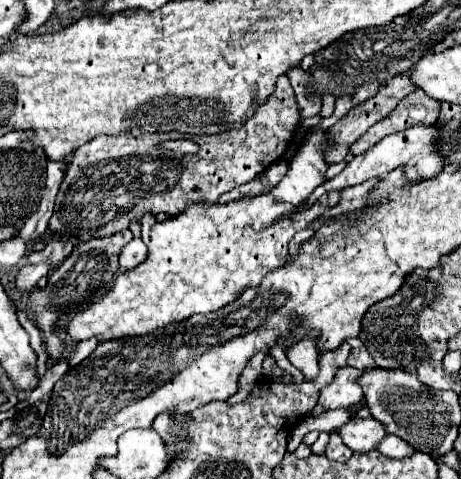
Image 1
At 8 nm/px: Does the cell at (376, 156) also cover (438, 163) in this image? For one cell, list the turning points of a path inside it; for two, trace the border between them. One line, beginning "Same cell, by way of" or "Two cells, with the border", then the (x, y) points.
Same cell, by way of (423, 155)

